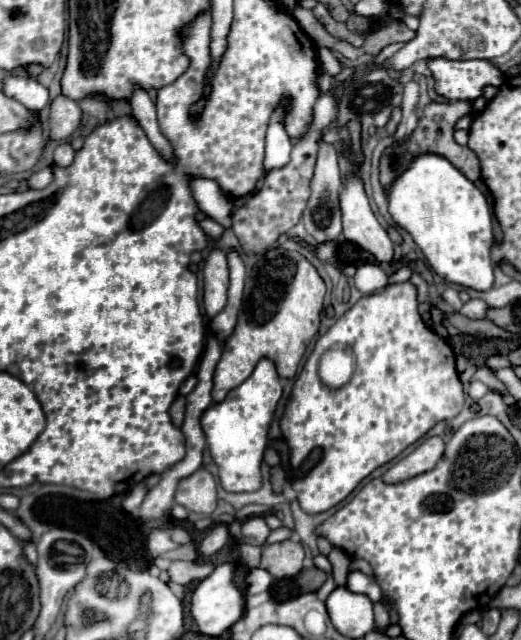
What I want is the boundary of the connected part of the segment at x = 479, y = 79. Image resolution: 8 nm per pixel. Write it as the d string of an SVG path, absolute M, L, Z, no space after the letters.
M432 58L430 70L434 72L436 92L446 94L448 100L472 102L482 96L484 88L498 88L504 82L504 74L490 60Z

